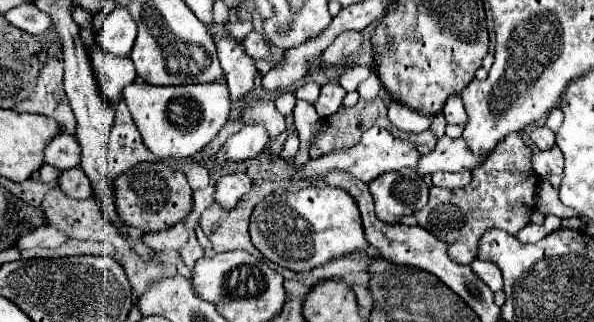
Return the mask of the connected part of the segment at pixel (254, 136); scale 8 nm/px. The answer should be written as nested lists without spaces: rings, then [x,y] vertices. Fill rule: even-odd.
[[[261,123],[245,125],[239,133],[231,135],[223,147],[223,157],[227,163],[239,163],[259,155],[269,143],[269,133]]]

